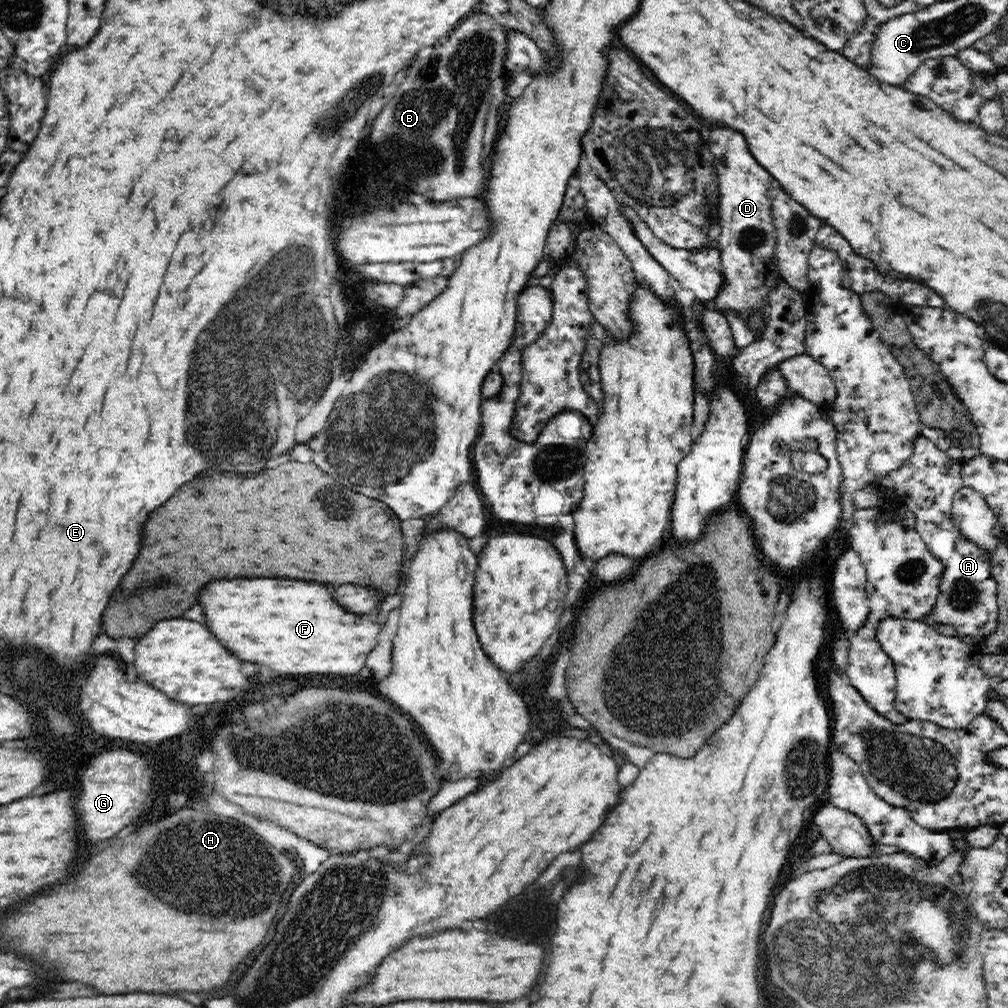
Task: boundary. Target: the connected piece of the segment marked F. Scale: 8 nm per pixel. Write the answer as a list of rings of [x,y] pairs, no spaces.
[[[236,578],[236,580],[222,580],[222,582],[212,582],[208,584],[202,592],[200,592],[200,604],[204,606],[204,614],[206,614],[206,620],[208,620],[208,628],[210,632],[232,652],[236,654],[240,660],[246,660],[246,662],[256,662],[256,664],[262,664],[262,666],[268,666],[272,668],[274,672],[278,674],[356,674],[364,668],[364,662],[366,662],[366,656],[368,652],[376,646],[376,638],[378,638],[378,632],[380,632],[380,624],[376,624],[374,620],[370,620],[368,616],[364,614],[354,614],[354,612],[348,612],[344,606],[340,606],[330,588],[326,584],[318,584],[318,582],[300,582],[300,580],[276,580],[276,578]]]

